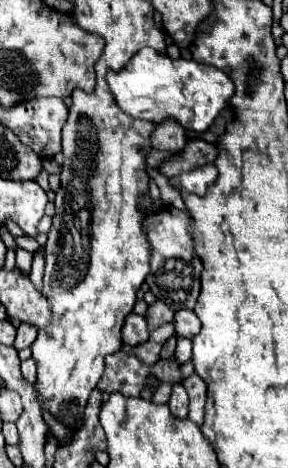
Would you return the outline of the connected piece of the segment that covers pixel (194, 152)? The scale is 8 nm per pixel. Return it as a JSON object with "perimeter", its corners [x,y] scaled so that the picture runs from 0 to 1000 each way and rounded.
{"perimeter":[[[670,295],[649,303],[642,321],[601,338],[601,342],[580,342],[552,368],[573,372],[580,380],[594,376],[615,376],[622,368],[649,368],[649,363],[670,363],[677,355],[712,355],[726,346],[747,346],[753,338],[753,308],[733,308],[733,303],[712,303],[698,295]]]}

